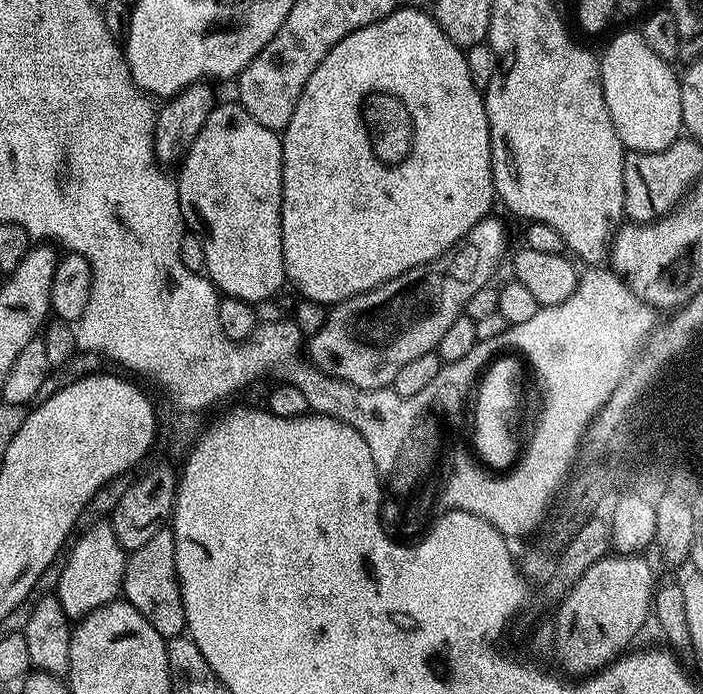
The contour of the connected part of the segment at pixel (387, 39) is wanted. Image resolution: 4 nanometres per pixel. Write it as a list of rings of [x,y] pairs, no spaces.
[[[401,6],[386,18],[370,26],[362,26],[322,58],[318,70],[310,74],[298,106],[294,106],[294,118],[282,133],[282,254],[284,255],[284,275],[301,293],[305,300],[317,300],[325,306],[335,306],[377,288],[388,280],[406,274],[414,266],[422,266],[438,258],[448,248],[452,248],[479,220],[485,219],[492,208],[492,200],[497,199],[496,187],[492,185],[492,159],[490,158],[490,134],[488,119],[484,109],[481,89],[470,82],[470,70],[466,70],[466,52],[459,48],[427,11]]]

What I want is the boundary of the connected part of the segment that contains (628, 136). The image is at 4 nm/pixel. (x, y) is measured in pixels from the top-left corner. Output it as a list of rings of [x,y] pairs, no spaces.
[[[636,30],[618,33],[605,46],[599,62],[606,110],[625,149],[661,152],[675,144],[682,132],[682,98],[677,73],[672,73],[673,65],[658,58]]]

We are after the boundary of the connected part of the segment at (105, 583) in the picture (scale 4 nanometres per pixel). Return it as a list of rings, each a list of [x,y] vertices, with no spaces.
[[[100,518],[97,524],[90,525],[80,537],[78,536],[71,541],[67,549],[68,557],[67,552],[63,557],[64,569],[61,570],[54,588],[54,594],[60,599],[60,604],[69,618],[82,618],[98,606],[109,604],[121,595],[124,587],[126,553],[118,542],[111,523]]]

